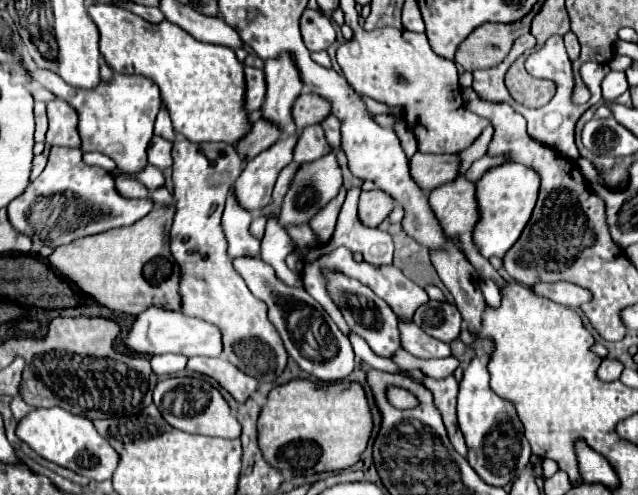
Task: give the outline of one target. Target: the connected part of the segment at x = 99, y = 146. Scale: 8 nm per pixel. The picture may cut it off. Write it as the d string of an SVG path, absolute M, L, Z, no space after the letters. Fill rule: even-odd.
M32 70L32 76L58 98L76 106L76 112L80 114L82 152L102 152L116 162L118 170L128 174L142 172L148 166L146 148L154 136L154 118L160 110L158 90L148 78L124 78L122 74L114 74L110 84L100 82L96 90L76 90L66 82L60 82L50 70Z

